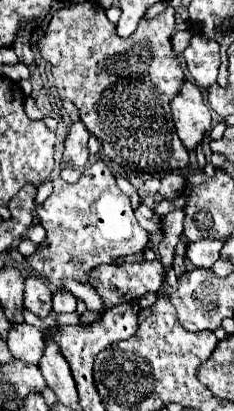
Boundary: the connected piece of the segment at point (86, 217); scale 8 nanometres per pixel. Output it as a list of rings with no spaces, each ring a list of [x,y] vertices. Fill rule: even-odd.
[[[104,162],[86,168],[76,184],[56,178],[52,196],[38,204],[36,214],[46,230],[46,240],[26,262],[38,274],[46,274],[50,288],[56,292],[68,292],[60,284],[64,278],[88,284],[90,270],[96,270],[100,264],[118,264],[120,258],[138,254],[150,240],[150,234],[138,224],[134,210],[128,208],[128,200],[122,202],[122,190],[116,186],[116,178]]]

